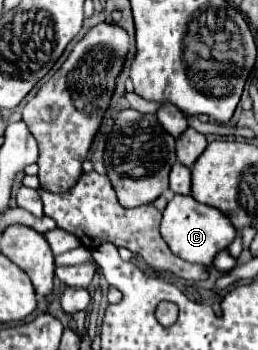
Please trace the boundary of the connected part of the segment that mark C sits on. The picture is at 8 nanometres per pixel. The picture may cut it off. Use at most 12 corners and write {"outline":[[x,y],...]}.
{"outline":[[176,194],[162,238],[178,258],[210,266],[236,228],[220,210]]}

